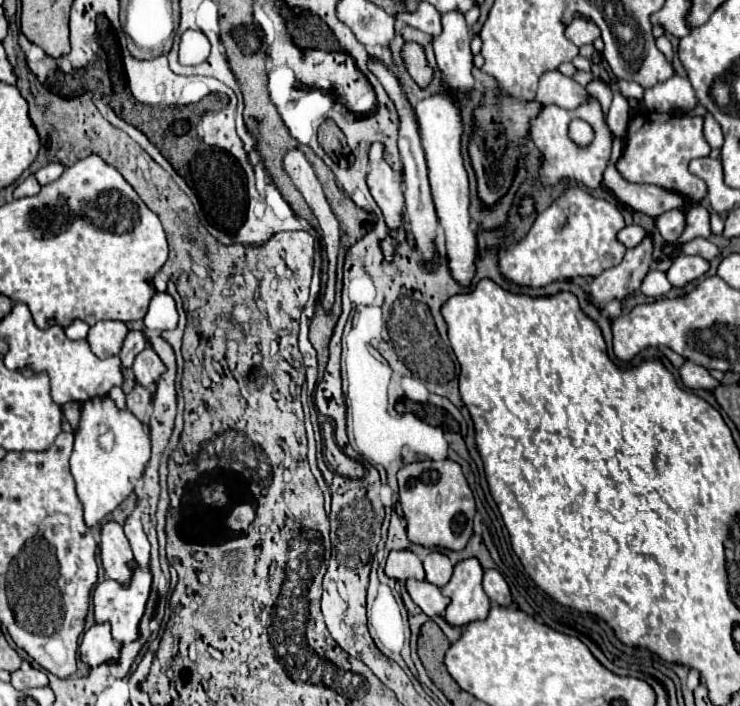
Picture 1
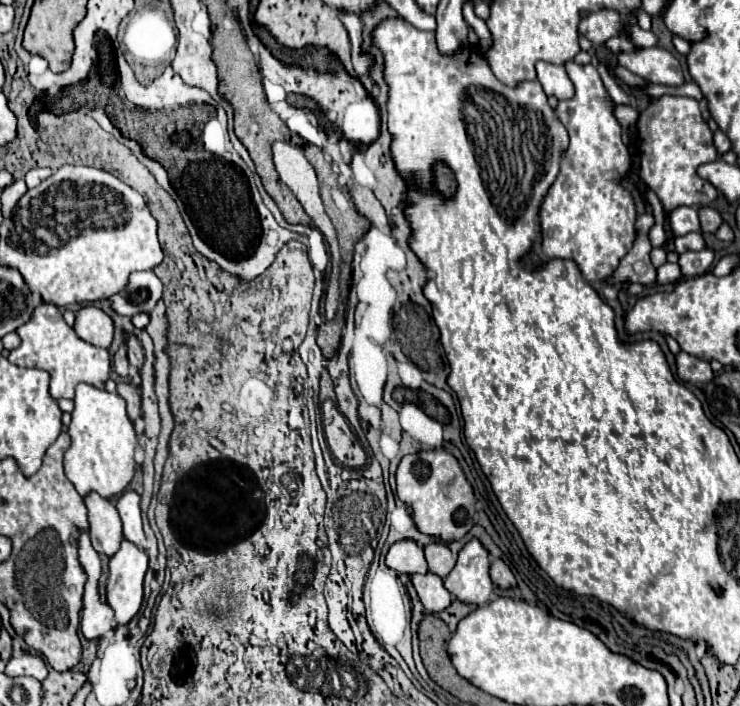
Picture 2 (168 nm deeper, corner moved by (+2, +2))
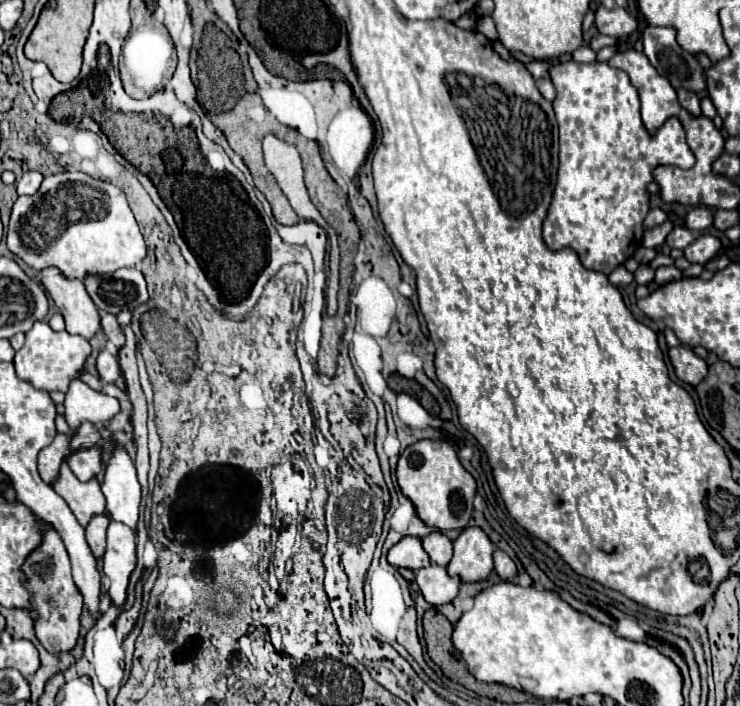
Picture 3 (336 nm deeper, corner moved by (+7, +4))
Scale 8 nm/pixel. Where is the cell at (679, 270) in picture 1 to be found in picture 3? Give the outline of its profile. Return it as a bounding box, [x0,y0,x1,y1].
[684,235,720,263]

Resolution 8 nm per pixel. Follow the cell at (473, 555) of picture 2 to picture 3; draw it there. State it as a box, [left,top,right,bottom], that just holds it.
[446,527,494,583]

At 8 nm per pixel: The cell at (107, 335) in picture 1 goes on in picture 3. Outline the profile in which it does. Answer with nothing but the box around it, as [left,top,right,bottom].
[40,269,100,339]

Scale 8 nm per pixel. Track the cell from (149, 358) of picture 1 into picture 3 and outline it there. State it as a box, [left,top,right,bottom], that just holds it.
[100,313,124,349]

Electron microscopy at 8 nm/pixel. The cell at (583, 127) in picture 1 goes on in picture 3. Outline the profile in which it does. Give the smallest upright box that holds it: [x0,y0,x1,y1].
[544,63,694,275]

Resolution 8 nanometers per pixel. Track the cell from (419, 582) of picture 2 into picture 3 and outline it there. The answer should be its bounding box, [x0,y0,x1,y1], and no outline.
[416,565,460,607]

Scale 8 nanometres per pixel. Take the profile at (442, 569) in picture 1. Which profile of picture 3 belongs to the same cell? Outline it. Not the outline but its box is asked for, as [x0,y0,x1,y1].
[422,531,452,567]

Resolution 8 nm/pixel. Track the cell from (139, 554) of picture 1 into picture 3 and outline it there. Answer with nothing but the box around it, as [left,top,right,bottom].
[102,447,140,529]

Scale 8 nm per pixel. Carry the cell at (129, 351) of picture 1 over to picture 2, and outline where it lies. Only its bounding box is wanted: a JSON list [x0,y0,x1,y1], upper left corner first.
[113,345,129,377]

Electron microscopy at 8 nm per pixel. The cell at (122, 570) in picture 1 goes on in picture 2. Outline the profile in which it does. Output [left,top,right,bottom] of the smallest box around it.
[83,491,123,555]

